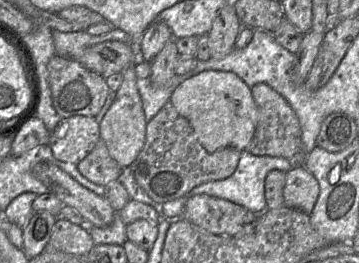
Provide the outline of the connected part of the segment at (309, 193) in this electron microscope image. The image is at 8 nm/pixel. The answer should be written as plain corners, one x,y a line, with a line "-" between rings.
294,166
286,172
284,205
310,214
320,192
314,175
305,166

